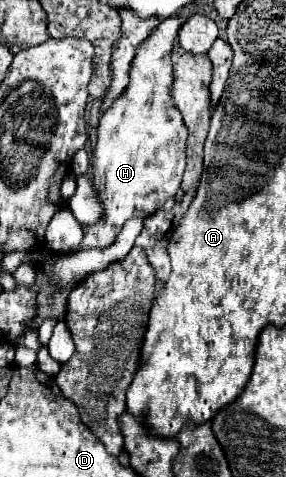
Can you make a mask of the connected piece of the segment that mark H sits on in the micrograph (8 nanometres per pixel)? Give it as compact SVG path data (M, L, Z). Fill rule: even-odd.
M169 16L159 22L135 52L129 86L101 116L93 152L93 182L103 200L105 218L95 226L85 226L85 244L81 250L113 244L127 220L151 216L179 190L185 170L187 128L181 112L171 102L171 50L181 26L181 16Z

